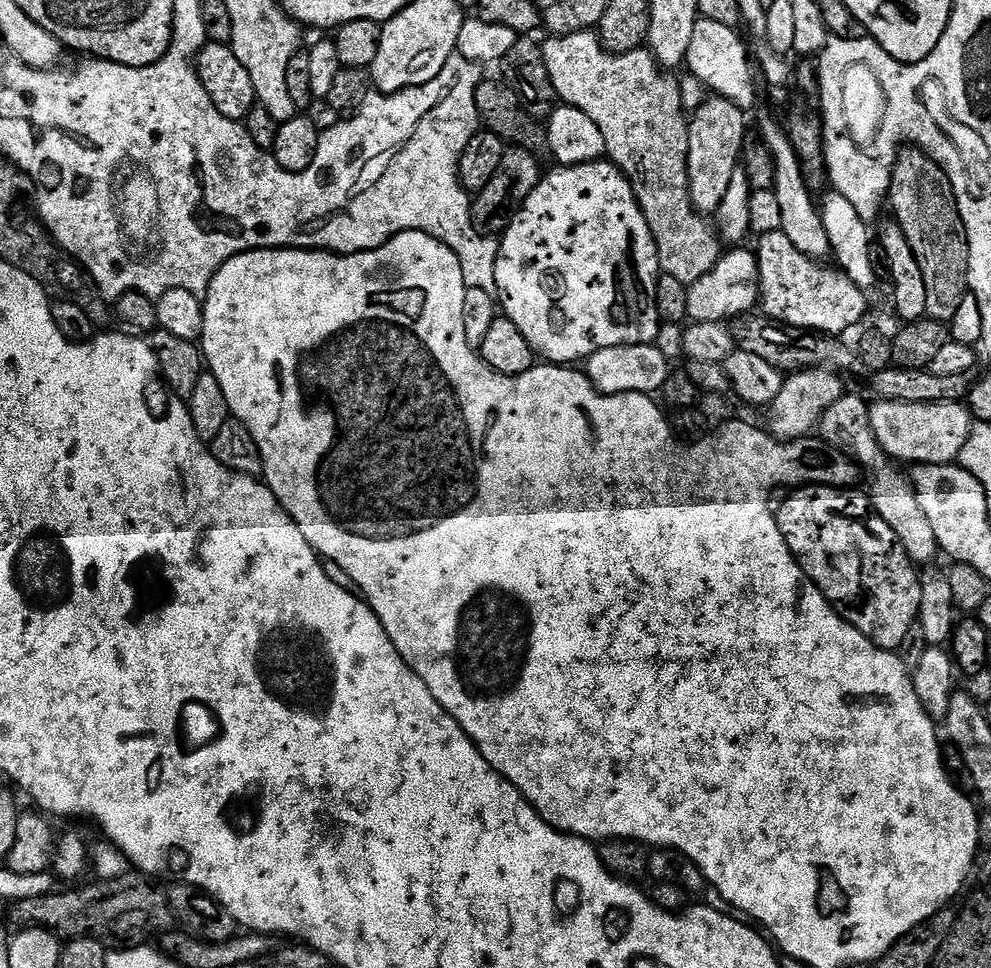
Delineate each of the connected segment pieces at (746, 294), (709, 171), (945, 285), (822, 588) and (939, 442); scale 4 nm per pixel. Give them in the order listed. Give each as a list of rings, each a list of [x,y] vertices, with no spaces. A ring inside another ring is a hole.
[[[736,246],[725,251],[717,262],[698,282],[687,287],[687,319],[691,323],[723,323],[751,313],[759,303],[759,266],[755,251]]]
[[[713,95],[705,99],[701,108],[695,109],[688,121],[688,189],[692,205],[701,214],[715,214],[719,210],[730,185],[730,178],[741,165],[743,138],[746,131],[744,118],[746,112],[738,105],[733,104],[726,97]]]
[[[908,146],[906,150],[896,160],[896,165],[891,165],[891,184],[888,188],[887,203],[891,206],[891,215],[899,224],[902,231],[906,234],[906,242],[910,242],[910,250],[914,250],[914,258],[918,258],[918,266],[922,266],[922,279],[926,281],[926,317],[929,320],[939,320],[941,322],[950,322],[954,318],[954,314],[962,307],[962,298],[966,298],[970,294],[968,286],[968,267],[970,266],[970,250],[968,249],[968,235],[966,234],[966,226],[962,222],[962,214],[960,213],[960,204],[956,201],[956,195],[952,189],[952,178],[949,173],[944,172],[940,168],[940,164],[932,161],[924,152],[917,147]]]
[[[840,486],[816,487],[797,487],[780,512],[775,513],[782,538],[786,546],[790,546],[792,556],[802,566],[802,570],[808,573],[820,593],[832,603],[832,607],[847,624],[857,628],[878,647],[896,650],[910,626],[918,623],[922,590],[917,565],[906,554],[902,542],[898,542],[898,534],[894,534],[894,530],[890,530],[890,526],[886,526],[886,522],[882,522],[882,518],[873,512],[869,497],[863,491],[845,490]]]
[[[881,400],[868,409],[872,419],[872,429],[882,446],[882,450],[893,461],[905,460],[908,466],[918,464],[950,464],[960,459],[962,446],[966,446],[974,427],[973,417],[963,403],[958,404],[903,404]]]

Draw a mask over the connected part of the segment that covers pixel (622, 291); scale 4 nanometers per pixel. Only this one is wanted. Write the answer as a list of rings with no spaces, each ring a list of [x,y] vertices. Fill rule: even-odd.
[[[607,158],[588,161],[585,164],[560,166],[543,177],[539,186],[526,198],[526,202],[516,212],[516,217],[510,222],[510,226],[499,237],[498,258],[494,278],[496,279],[495,299],[502,309],[503,315],[507,316],[522,335],[526,342],[536,351],[541,361],[561,366],[572,366],[580,360],[587,361],[598,350],[606,350],[610,346],[626,346],[627,344],[655,344],[656,335],[661,325],[658,316],[658,307],[655,306],[655,290],[657,277],[660,276],[660,259],[654,238],[650,234],[650,226],[634,198],[634,190],[630,182],[620,173],[620,169]]]

